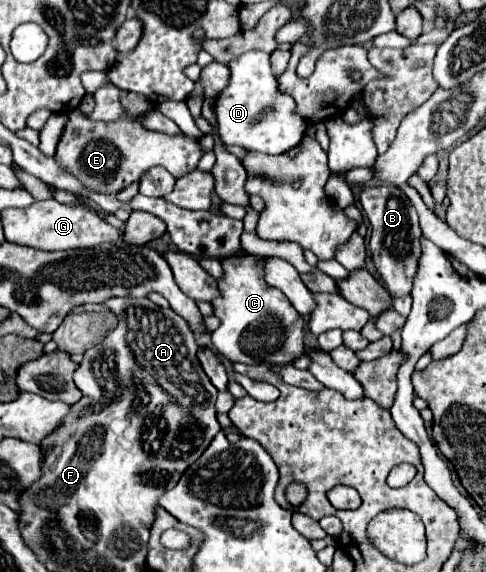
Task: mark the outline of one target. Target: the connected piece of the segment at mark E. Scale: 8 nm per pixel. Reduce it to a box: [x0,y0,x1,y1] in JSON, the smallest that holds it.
[56,92,202,194]

